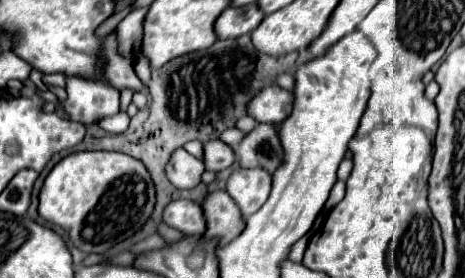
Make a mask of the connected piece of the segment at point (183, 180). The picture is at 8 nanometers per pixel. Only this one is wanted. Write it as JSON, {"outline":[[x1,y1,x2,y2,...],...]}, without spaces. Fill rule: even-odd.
{"outline":[[185,148,175,150,173,158,169,158,167,166,165,166,165,174,169,178,169,182,177,188,193,188,201,182,201,174,203,174,205,166,199,158,191,156]]}

